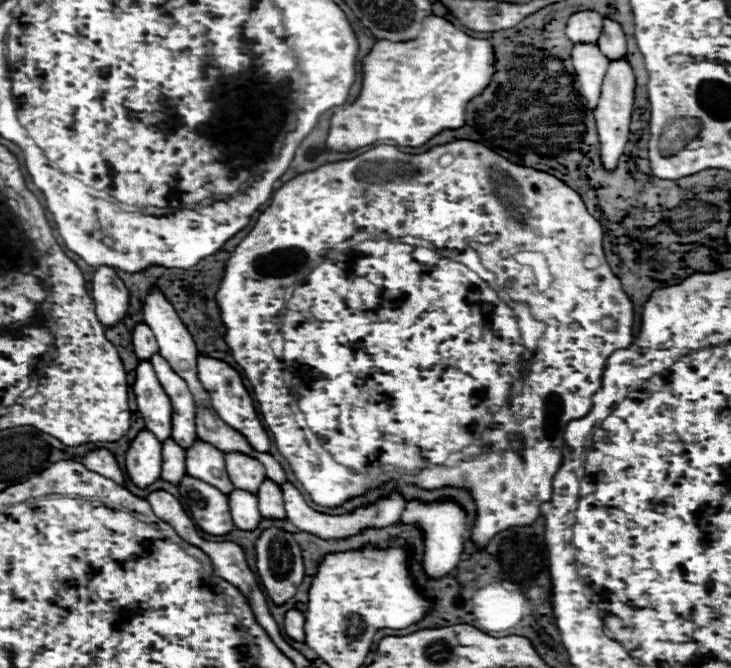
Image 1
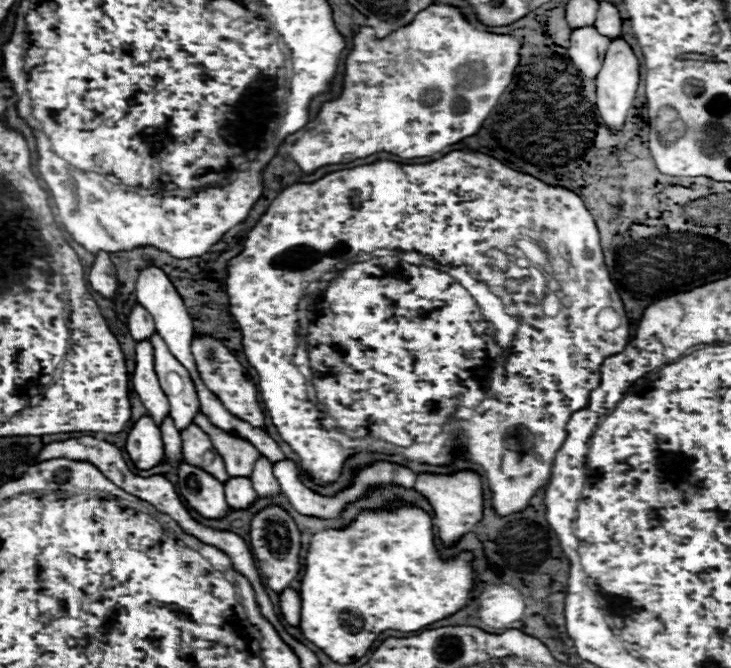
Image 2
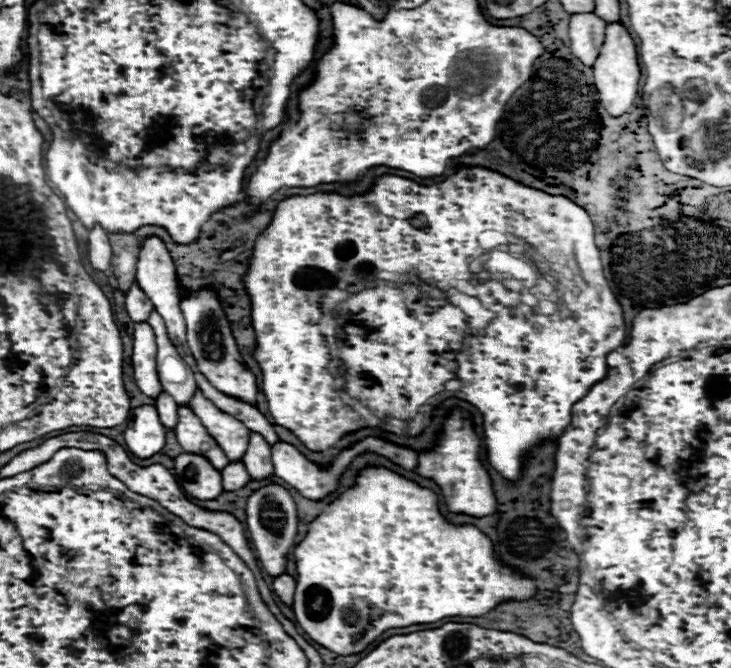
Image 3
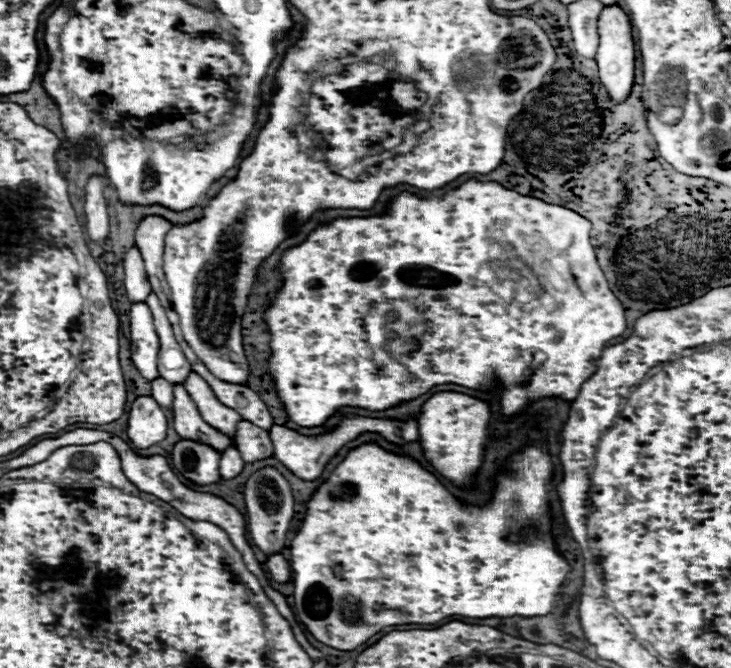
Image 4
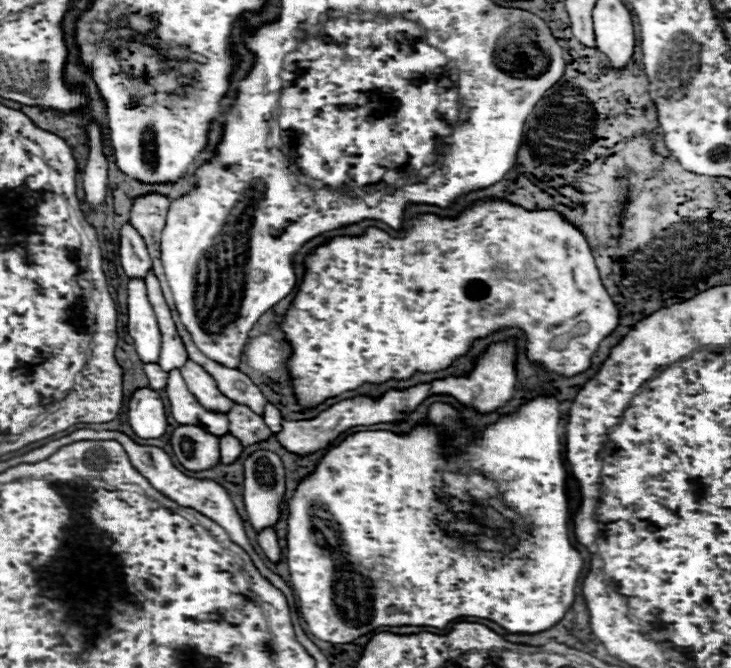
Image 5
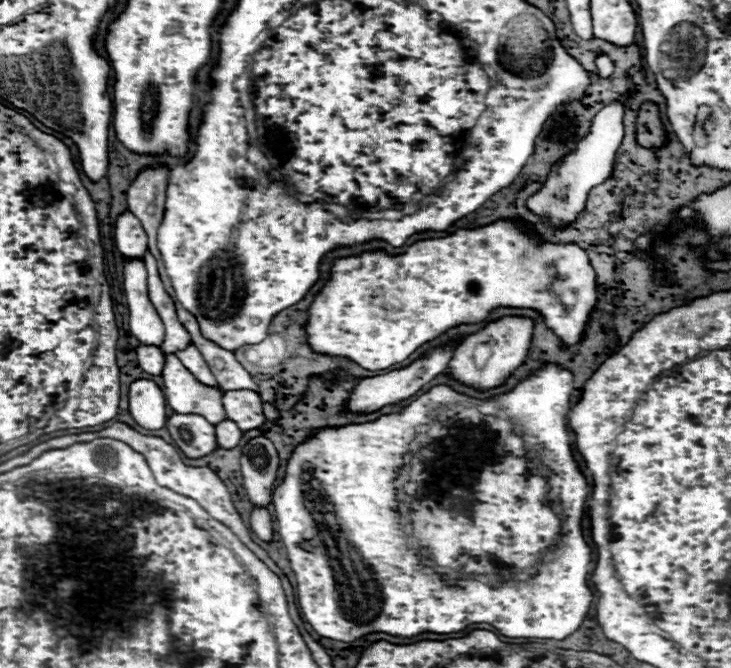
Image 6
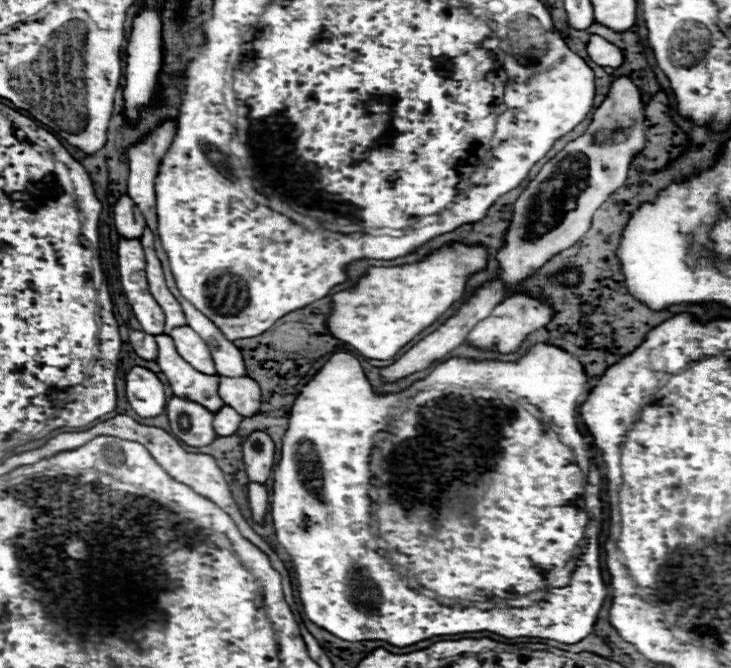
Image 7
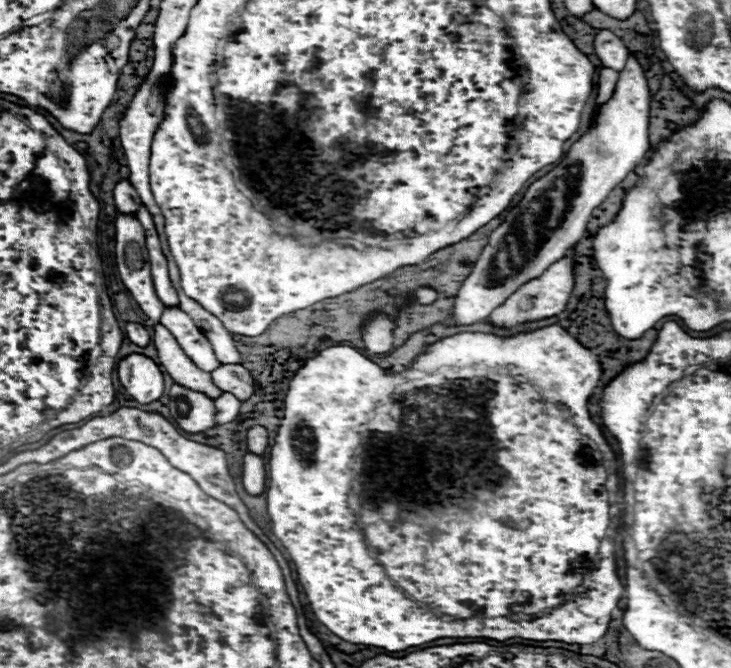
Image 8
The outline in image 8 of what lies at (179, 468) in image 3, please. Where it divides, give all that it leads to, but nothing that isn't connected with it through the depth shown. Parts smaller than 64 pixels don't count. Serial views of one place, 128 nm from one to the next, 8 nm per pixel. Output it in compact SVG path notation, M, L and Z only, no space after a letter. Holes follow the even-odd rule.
M178 384L168 390L168 398L170 416L180 430L198 434L214 426L214 400L200 396L200 392L188 392L188 388L180 388Z

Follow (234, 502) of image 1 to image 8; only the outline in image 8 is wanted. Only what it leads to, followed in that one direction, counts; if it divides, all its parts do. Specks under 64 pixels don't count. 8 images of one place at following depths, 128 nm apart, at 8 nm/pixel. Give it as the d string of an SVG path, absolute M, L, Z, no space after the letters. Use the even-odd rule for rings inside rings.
M222 392L220 400L216 400L214 404L216 404L216 424L228 424L236 420L236 416L240 414L240 400L236 400L236 396L228 392Z

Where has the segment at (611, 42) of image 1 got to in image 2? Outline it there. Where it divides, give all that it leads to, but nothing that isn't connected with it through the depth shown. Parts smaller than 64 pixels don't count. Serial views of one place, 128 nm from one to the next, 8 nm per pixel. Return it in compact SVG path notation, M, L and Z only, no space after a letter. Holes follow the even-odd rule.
M600 2L598 18L596 18L596 30L606 36L608 40L616 40L622 36L622 18L620 12L612 4Z

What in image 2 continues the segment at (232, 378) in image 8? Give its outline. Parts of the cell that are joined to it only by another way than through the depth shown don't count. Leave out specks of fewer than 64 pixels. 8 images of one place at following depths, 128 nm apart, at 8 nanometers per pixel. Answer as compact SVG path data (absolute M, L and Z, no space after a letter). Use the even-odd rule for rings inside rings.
M260 456L254 464L254 472L252 472L252 486L256 490L256 494L260 498L276 498L280 496L280 484L272 474L272 464L268 464L268 460L264 460L264 456Z

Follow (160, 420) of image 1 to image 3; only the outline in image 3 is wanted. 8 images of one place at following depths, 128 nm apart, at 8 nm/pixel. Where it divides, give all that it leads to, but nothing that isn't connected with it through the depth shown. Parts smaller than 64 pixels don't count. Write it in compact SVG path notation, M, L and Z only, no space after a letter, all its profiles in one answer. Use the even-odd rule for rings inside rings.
M148 322L134 326L132 366L134 366L134 380L138 388L146 396L156 400L162 392L162 386L156 372L156 338Z

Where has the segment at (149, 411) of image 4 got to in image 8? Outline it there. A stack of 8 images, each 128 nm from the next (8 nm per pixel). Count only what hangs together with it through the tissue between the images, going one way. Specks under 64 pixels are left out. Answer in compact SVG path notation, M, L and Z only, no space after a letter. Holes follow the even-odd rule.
M130 354L118 364L118 378L126 392L140 404L162 398L164 378L158 364L142 354Z

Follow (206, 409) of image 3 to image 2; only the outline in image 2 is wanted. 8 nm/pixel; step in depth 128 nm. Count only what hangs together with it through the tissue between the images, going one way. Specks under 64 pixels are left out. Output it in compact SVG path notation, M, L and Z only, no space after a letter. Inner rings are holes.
M202 412L196 414L194 422L210 436L214 448L224 458L228 476L238 476L238 478L250 478L252 476L254 462L260 456L256 452L256 448L252 448L252 444L248 444L246 440L240 440L238 436L232 436L228 432L220 432L218 428L212 428L212 424L208 424L208 420L204 420Z

